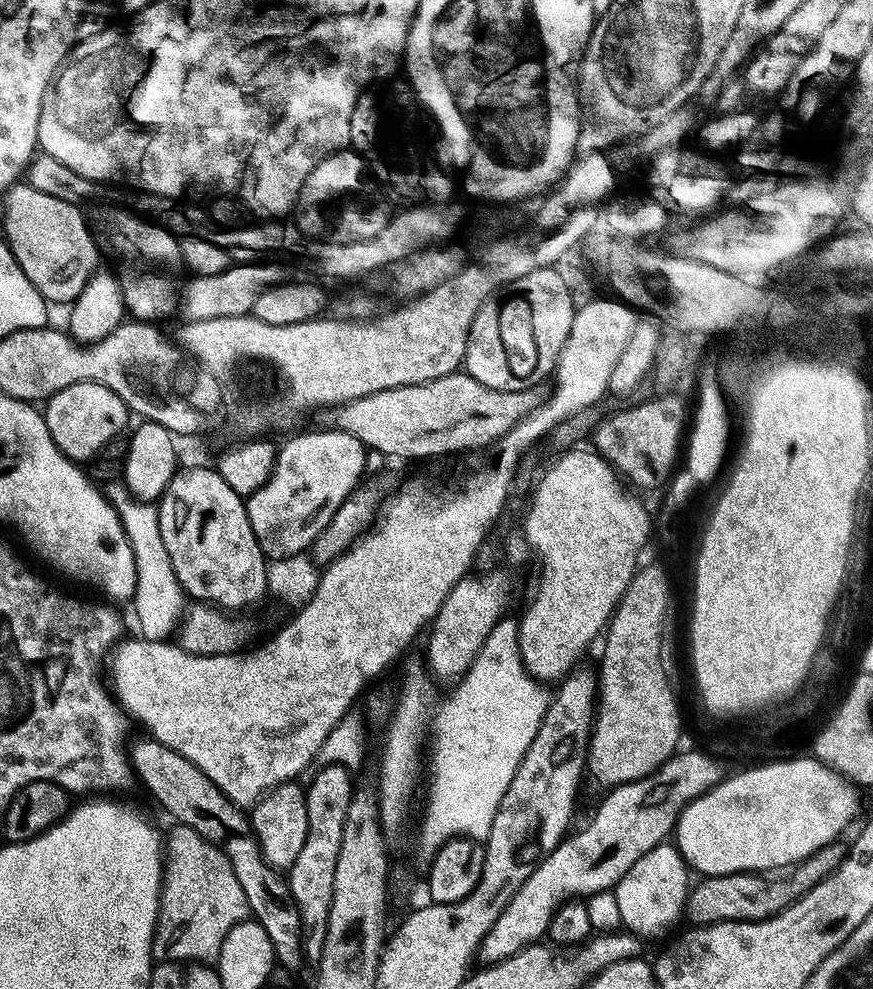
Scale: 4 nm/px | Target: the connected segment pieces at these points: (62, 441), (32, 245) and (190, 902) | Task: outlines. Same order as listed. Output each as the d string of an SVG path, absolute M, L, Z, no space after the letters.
M79 380L74 386L66 386L66 390L58 390L43 405L42 415L58 450L66 459L77 462L94 459L130 421L128 407L114 390L89 380Z
M27 182L13 184L3 193L2 200L2 236L7 240L18 266L22 266L26 278L34 282L48 302L57 300L65 306L71 305L101 267L100 252L96 249L97 237L90 227L90 220L80 213L77 205L62 202L62 198L50 198L50 194L34 190Z
M176 824L166 832L166 859L164 861L164 882L160 885L160 918L159 927L176 928L176 937L172 940L168 952L173 961L215 962L220 959L222 942L226 934L239 921L249 915L248 899L234 874L234 866L218 846L206 842L202 834L190 830L190 826Z

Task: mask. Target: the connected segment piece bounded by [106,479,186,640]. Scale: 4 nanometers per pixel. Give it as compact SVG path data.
M114 479L106 485L106 495L116 508L124 527L126 538L132 547L136 563L136 616L140 619L139 635L145 640L168 640L177 631L185 611L186 593L176 580L170 558L164 549L160 521L154 515L151 503L137 500L127 486L119 479Z

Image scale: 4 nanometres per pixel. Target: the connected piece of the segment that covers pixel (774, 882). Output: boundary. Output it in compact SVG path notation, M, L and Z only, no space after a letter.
M833 842L822 846L799 864L793 864L783 874L753 874L731 872L729 876L704 876L701 884L691 885L686 920L692 926L721 924L727 920L769 920L782 910L789 908L800 897L805 896L818 882L825 880L831 872L848 857L849 845Z

